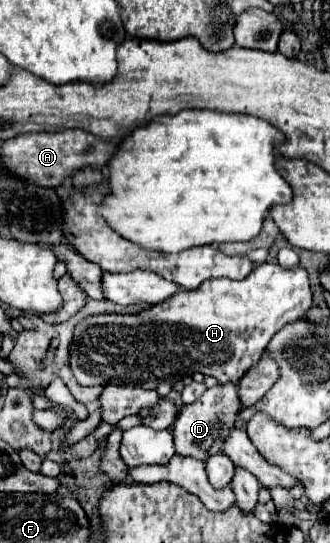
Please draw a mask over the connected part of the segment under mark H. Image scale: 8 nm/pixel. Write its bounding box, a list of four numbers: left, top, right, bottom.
[69,264,313,390]

